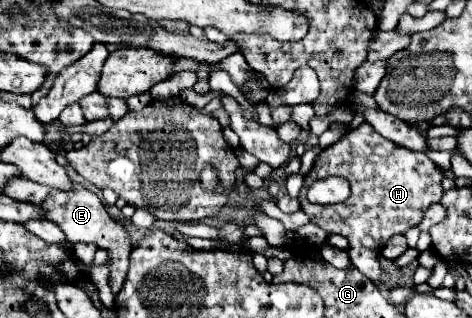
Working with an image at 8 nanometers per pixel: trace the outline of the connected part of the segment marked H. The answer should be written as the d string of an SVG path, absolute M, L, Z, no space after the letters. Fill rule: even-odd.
M362 123L360 127L348 131L338 143L326 147L316 159L314 159L314 167L312 171L304 177L304 187L300 191L300 205L302 211L310 217L310 221L314 221L314 225L318 225L320 229L324 229L326 233L340 233L342 237L346 237L350 241L350 259L354 263L354 267L358 271L362 271L368 279L376 281L380 277L380 261L378 261L378 241L382 239L390 239L394 233L404 233L410 227L416 227L422 217L424 211L432 205L438 203L442 197L442 179L444 173L442 169L428 159L426 153L420 151L408 151L404 147L396 147L396 143L388 143L388 139L384 139L382 135L376 135L376 131L372 127L368 127L368 123ZM340 175L344 179L350 181L352 185L352 195L348 201L344 203L336 203L336 205L314 205L306 199L306 191L308 187L324 177L334 177Z

